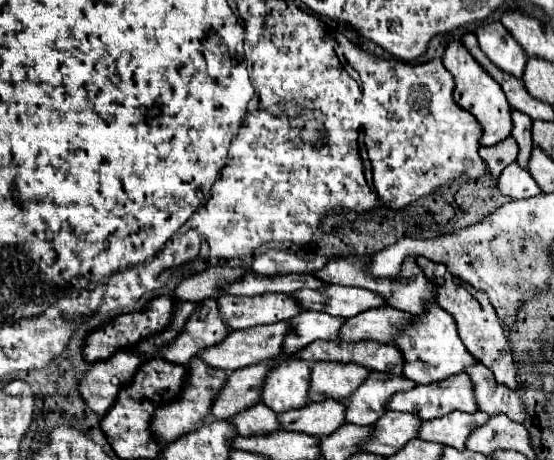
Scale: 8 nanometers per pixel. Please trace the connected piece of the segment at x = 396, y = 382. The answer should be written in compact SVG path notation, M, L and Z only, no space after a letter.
M370 372L368 378L354 390L346 400L346 422L358 426L374 424L382 414L386 414L386 402L392 394L402 390L412 390L416 384L404 376Z

